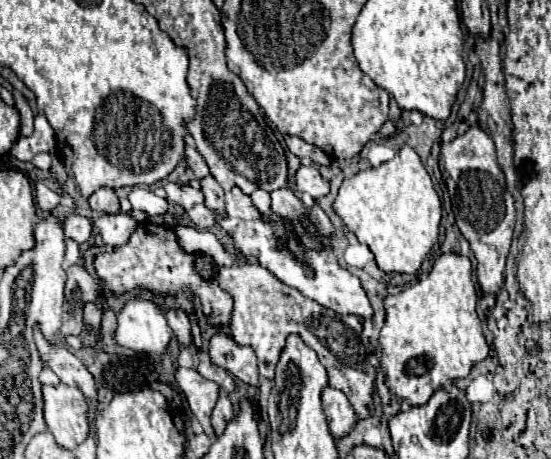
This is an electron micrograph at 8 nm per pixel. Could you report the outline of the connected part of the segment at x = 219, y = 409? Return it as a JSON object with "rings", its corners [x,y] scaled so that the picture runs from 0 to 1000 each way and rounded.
{"rings":[[[403,854],[399,867],[396,867],[396,880],[392,880],[388,898],[385,898],[385,932],[388,932],[392,950],[399,950],[407,941],[414,915],[421,915],[421,906],[425,906],[425,889],[421,889],[421,880],[414,871],[414,858]]]}

